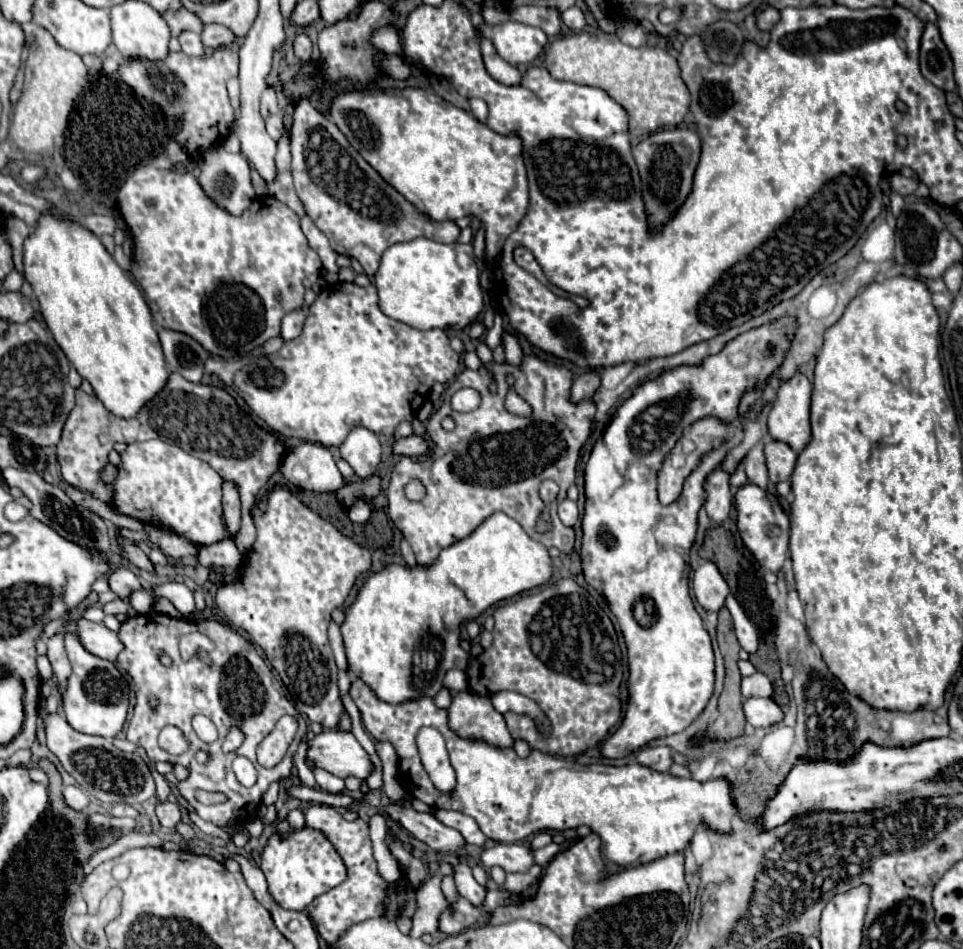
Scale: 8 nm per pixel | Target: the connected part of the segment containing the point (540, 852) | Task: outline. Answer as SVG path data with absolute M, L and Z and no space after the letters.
M551 843L551 845L543 847L543 849L537 849L537 851L533 853L533 855L535 855L535 863L541 865L541 867L545 867L557 853L559 853L559 845L557 845L557 843Z

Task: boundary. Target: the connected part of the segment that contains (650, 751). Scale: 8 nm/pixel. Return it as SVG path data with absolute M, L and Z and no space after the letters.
M643 747L641 753L635 757L639 765L651 767L653 771L667 773L671 767L671 749L669 747Z

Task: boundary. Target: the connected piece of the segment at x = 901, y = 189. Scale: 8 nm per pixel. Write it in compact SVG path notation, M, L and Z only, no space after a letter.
M895 173L891 175L891 189L895 193L901 193L901 195L913 195L915 189L919 185L919 179L917 177L903 177L901 173Z

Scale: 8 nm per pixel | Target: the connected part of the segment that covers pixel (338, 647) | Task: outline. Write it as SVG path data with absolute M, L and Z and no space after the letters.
M337 623L329 625L329 643L337 661L339 669L347 669L347 659L345 659L345 647L343 647L343 639L341 639L341 631Z

